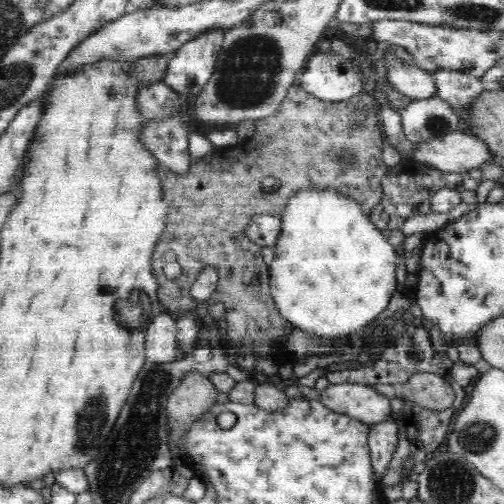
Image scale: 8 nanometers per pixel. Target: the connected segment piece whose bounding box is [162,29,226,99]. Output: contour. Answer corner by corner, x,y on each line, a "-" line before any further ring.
224,29
205,31
175,50
162,78
165,85
181,96
192,99
198,96
212,78
224,33

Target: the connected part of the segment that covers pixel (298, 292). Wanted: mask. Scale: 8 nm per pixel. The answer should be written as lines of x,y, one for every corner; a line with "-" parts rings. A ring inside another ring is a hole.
302,189
288,201
287,208
279,216
281,218
281,229
278,240
273,246
275,256
268,264
269,266
269,289
278,312
296,329
307,332
308,336
324,336
324,338
334,338
340,334
352,334
363,329
370,321
373,321
380,312
386,310
392,294
397,290
396,282
396,247
392,246
383,231
380,230
372,221
369,215
366,215
360,205
350,197
336,192
334,189

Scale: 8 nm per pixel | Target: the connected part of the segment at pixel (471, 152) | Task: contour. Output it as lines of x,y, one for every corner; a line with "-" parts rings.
458,130
432,141
420,141
413,146
413,162
440,171
466,172
486,164
491,147
476,135

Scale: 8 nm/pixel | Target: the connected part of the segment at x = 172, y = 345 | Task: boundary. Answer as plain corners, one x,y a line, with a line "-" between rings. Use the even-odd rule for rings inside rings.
167,311
157,314
145,332
145,351
150,363
176,361
178,354
176,319

